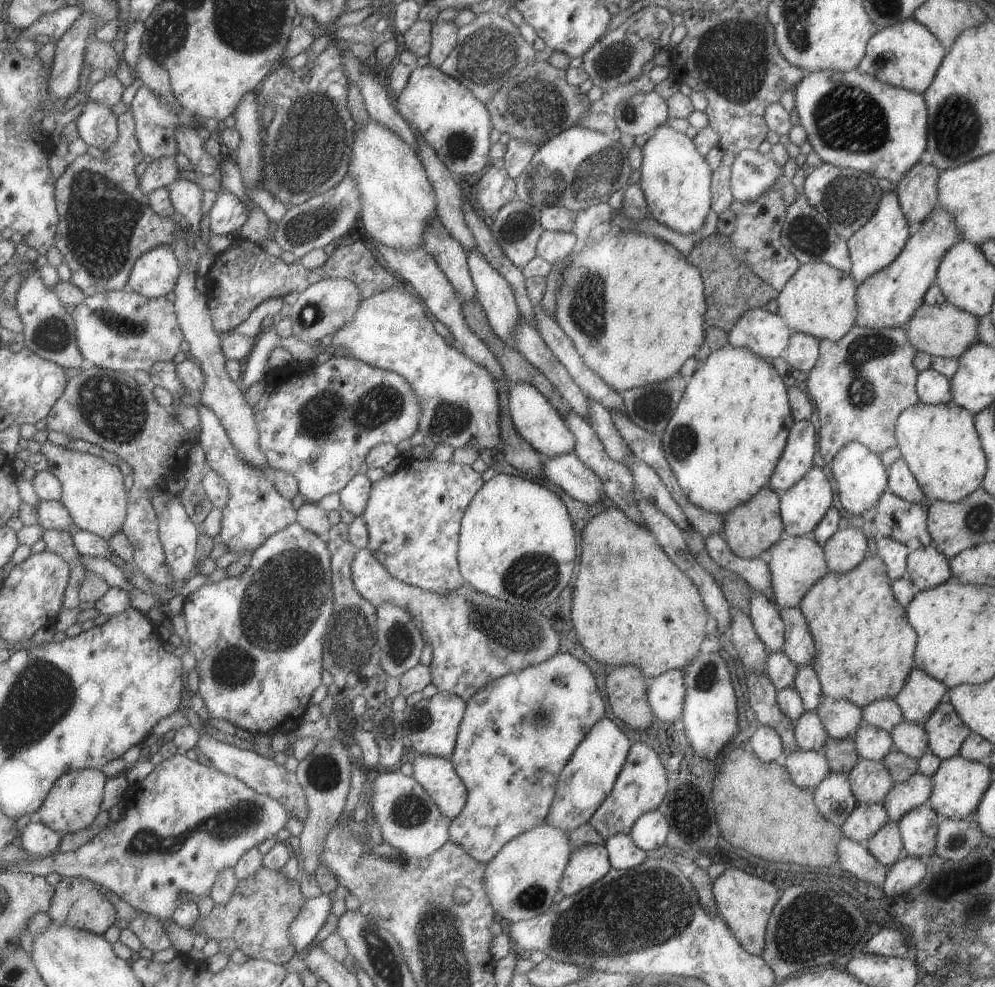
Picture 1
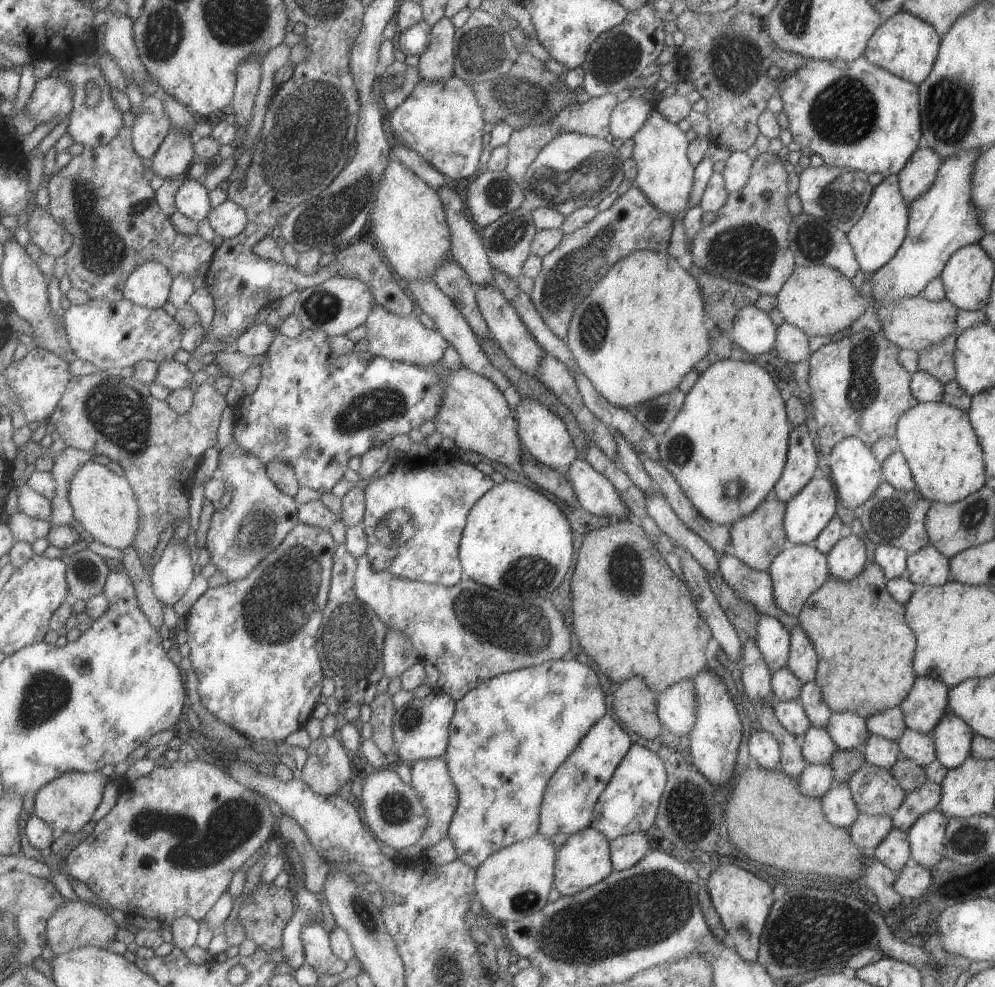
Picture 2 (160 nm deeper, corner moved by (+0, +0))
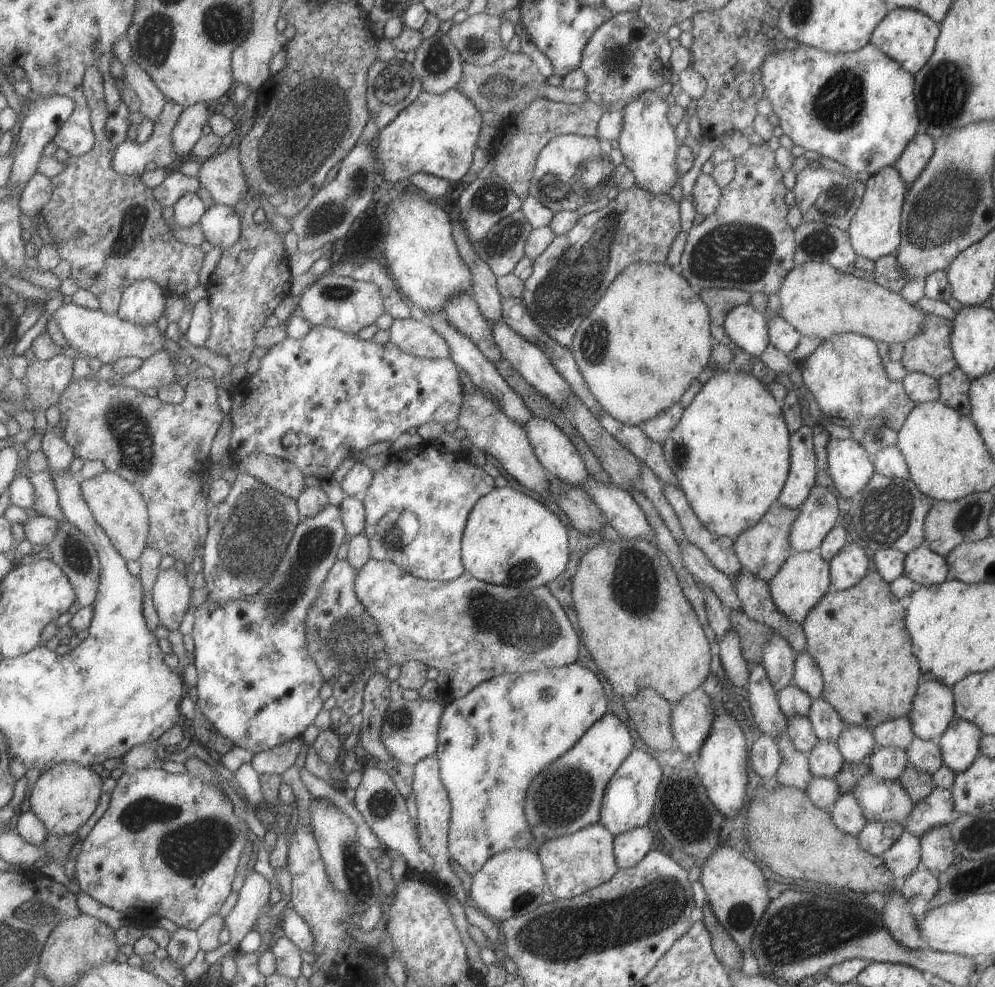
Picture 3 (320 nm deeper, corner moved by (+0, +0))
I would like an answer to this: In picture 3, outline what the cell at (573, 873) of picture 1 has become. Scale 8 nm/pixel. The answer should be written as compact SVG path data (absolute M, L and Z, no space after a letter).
M597 822L569 835L543 841L536 854L543 866L546 889L555 899L569 899L610 880L618 870L612 852L613 838L605 826Z

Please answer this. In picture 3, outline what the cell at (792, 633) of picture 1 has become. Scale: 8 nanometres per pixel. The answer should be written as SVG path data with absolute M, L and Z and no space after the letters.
M806 650L796 653L795 662L793 662L792 684L799 690L803 690L809 699L821 696L821 690L823 690L821 672Z

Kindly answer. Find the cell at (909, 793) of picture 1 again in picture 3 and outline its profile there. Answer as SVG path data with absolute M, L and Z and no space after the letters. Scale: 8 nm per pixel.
M936 787L923 800L913 803L909 816L905 816L901 826L903 831L919 837L929 828L949 826L958 816L953 810L950 791Z

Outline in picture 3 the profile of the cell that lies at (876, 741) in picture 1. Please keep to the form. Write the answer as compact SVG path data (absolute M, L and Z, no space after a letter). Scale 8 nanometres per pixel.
M876 746L875 751L865 758L866 769L877 778L898 781L901 772L908 764L905 752L901 748Z

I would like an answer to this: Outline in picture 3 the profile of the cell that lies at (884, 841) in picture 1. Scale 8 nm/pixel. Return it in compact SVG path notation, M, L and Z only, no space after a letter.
M901 832L901 836L883 852L882 864L896 882L905 879L920 864L919 837Z

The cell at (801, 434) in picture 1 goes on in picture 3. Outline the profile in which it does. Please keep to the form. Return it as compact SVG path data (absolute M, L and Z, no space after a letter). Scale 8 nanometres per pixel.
M801 425L790 433L790 467L777 502L788 509L797 509L816 484L816 454L811 427Z

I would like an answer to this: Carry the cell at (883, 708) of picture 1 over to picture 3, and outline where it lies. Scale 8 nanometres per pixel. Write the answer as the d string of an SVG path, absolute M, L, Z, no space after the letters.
M908 716L881 722L873 726L871 732L876 746L901 748L903 751L914 738Z

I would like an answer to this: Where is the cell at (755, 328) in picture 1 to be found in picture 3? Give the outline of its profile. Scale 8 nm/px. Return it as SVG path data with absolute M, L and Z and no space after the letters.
M748 303L732 308L725 315L722 328L727 338L752 358L759 357L769 343L766 318Z

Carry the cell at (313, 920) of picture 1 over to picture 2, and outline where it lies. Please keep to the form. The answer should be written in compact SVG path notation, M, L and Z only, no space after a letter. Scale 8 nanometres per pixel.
M296 909L293 918L284 930L284 946L281 950L284 960L293 968L301 968L307 962L302 939L302 926L307 923L316 923L303 910Z

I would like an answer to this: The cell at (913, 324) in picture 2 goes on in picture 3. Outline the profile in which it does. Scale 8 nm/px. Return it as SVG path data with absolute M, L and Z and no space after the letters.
M819 261L795 264L777 293L780 298L778 314L807 338L825 340L841 333L857 333L883 344L903 344L924 323L925 312L903 300L898 292L887 290L874 280L842 273Z

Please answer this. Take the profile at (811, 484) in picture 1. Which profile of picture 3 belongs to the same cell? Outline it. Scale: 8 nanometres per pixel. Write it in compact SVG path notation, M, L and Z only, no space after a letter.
M815 484L815 486L811 487L807 498L798 506L797 510L798 515L791 525L788 536L790 547L793 552L797 551L798 553L817 550L829 530L840 522L839 512L837 511L836 492L832 487L820 487Z

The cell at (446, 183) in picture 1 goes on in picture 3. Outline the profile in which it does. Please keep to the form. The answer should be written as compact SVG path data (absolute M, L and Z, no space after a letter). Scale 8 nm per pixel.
M459 221L452 222L452 237L455 241L457 252L461 255L461 260L469 268L471 274L471 296L488 324L495 324L502 318L501 296L496 287L496 276L491 269L483 262L475 252L465 228Z

